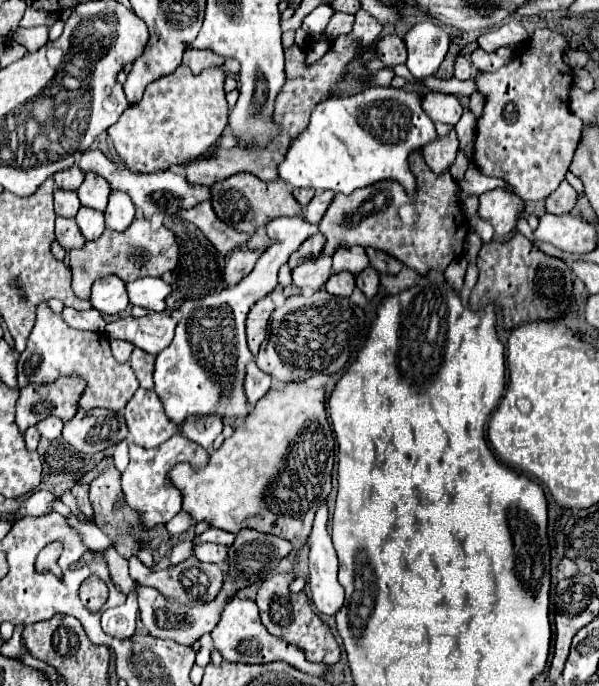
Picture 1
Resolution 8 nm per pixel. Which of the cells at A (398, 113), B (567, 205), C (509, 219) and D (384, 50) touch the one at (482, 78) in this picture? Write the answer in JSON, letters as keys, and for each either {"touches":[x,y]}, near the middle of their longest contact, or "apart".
{"A":"apart","B":{"touches":[555,189]},"C":{"touches":[520,196]},"D":"apart"}

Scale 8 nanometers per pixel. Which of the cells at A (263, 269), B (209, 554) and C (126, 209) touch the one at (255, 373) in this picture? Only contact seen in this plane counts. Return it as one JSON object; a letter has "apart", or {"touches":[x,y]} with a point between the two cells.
{"A":{"touches":[243,384]},"B":"apart","C":"apart"}

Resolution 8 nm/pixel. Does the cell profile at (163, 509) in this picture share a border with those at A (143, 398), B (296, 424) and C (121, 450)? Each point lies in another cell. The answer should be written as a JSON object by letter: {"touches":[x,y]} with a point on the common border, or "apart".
{"A":{"touches":[153,447]},"B":{"touches":[191,468]},"C":{"touches":[128,457]}}

